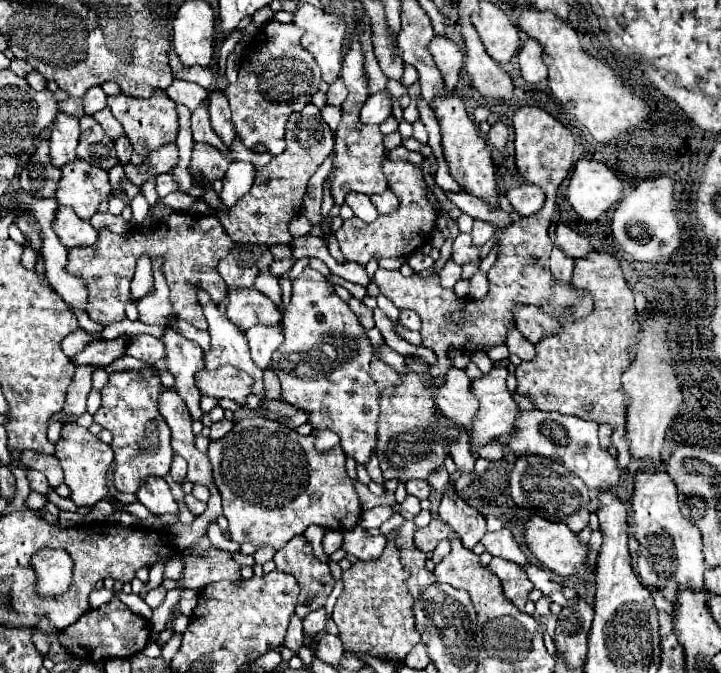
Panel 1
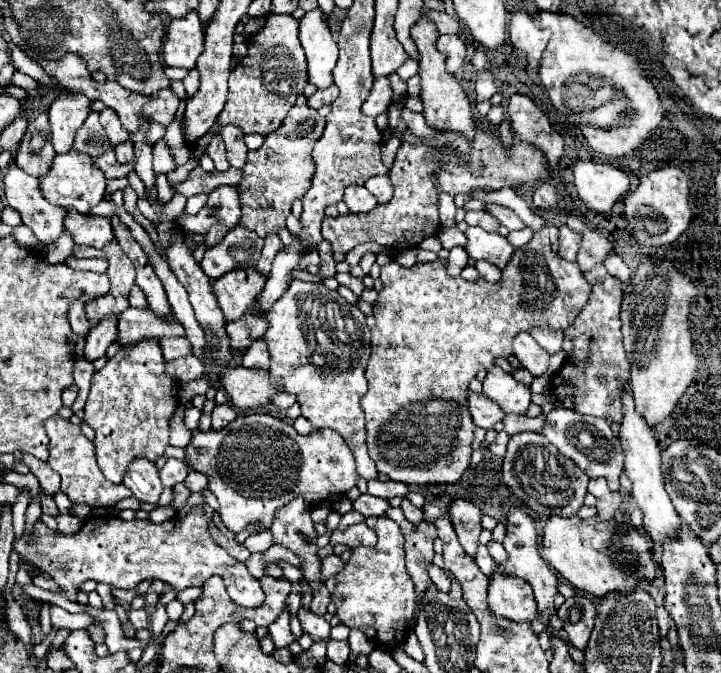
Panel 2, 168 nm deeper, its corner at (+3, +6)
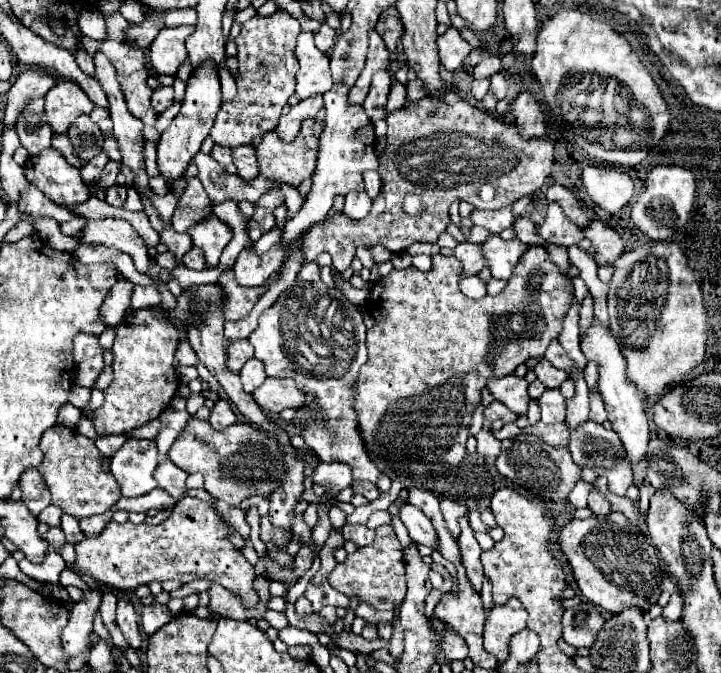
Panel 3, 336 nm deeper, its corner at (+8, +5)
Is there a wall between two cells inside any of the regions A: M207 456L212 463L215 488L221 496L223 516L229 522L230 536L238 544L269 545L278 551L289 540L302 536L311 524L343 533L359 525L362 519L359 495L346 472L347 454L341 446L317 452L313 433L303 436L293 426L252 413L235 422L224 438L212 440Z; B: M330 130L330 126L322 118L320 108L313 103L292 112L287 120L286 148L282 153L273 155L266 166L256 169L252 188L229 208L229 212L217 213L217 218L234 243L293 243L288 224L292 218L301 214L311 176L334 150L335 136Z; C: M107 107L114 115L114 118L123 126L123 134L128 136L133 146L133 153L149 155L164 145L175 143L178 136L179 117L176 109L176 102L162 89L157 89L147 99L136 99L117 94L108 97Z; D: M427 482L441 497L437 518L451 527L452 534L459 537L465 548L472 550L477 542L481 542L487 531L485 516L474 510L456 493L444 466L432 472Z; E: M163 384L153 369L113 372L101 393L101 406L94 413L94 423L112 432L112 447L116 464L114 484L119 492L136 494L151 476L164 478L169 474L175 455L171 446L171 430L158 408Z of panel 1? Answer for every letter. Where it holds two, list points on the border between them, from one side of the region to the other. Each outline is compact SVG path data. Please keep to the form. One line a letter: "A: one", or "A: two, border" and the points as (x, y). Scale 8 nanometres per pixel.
A: one
B: one
C: one
D: one
E: one

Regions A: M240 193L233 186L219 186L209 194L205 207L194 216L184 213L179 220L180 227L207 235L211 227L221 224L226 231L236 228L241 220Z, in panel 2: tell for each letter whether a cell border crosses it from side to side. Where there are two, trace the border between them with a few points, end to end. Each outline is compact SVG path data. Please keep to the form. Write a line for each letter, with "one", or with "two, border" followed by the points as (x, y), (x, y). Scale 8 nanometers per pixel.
A: one

